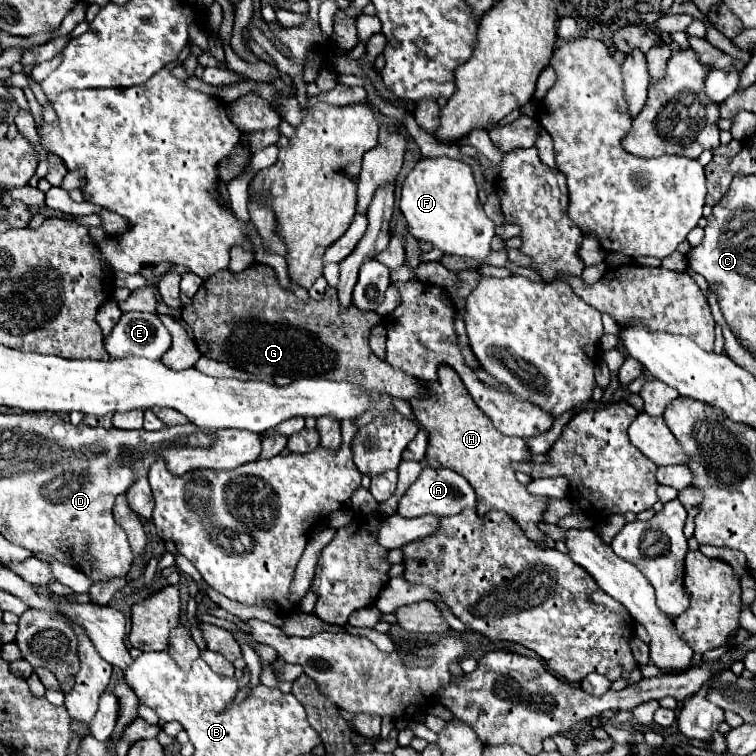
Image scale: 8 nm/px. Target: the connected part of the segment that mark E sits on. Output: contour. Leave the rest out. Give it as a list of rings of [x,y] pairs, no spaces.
[[[126,312],[104,338],[104,348],[112,358],[142,356],[148,360],[160,360],[170,348],[170,332],[156,314]]]

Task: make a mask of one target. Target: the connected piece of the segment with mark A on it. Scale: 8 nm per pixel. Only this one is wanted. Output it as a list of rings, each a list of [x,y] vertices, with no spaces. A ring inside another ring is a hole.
[[[424,466],[422,474],[418,480],[406,490],[406,494],[398,502],[398,514],[404,518],[416,518],[424,514],[434,514],[434,516],[452,516],[462,512],[464,508],[474,508],[476,506],[476,494],[474,488],[458,474],[452,474],[448,468],[430,468]]]

